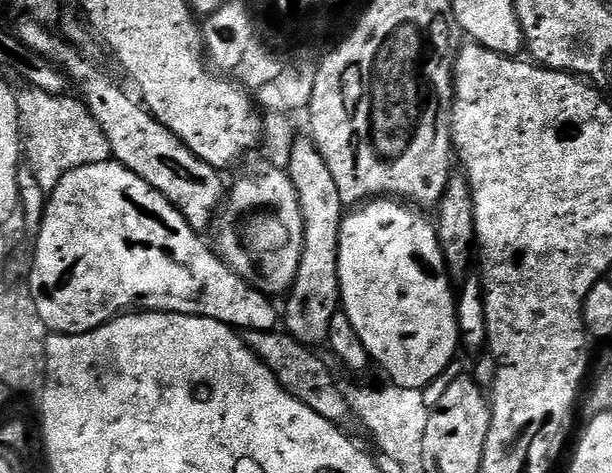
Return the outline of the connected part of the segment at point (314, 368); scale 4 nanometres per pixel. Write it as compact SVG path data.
M272 329L245 330L244 340L252 352L272 371L272 375L297 401L303 401L316 415L328 419L333 425L345 426L352 414L348 403L339 389L339 382L334 382L334 373L317 357L315 350L309 345L300 343L291 333Z

